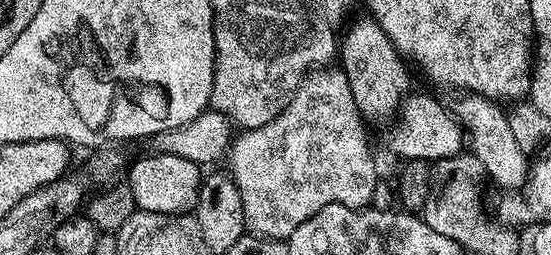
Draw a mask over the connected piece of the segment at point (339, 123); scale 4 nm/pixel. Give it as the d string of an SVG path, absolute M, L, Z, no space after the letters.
M317 67L305 74L301 86L285 105L281 113L258 129L245 129L232 138L227 150L227 172L239 187L243 199L245 224L254 234L274 239L288 239L291 231L299 227L315 211L331 203L352 209L368 206L379 182L377 165L369 150L369 137L360 111L351 95L351 83L340 67Z

